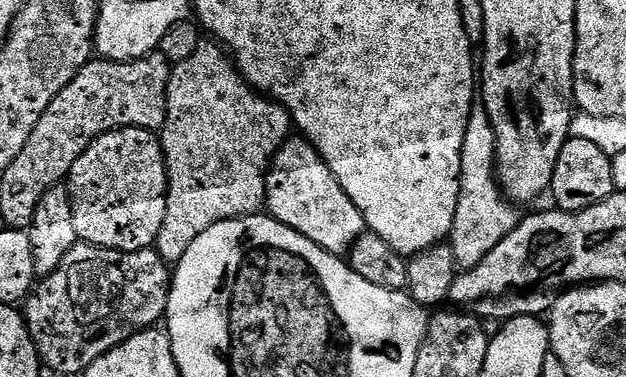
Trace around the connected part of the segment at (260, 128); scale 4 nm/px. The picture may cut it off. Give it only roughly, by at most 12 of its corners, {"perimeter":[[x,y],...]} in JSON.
{"perimeter":[[216,44],[172,66],[155,253],[265,205],[290,136]]}

